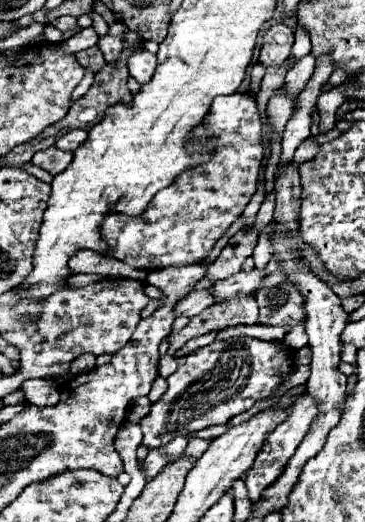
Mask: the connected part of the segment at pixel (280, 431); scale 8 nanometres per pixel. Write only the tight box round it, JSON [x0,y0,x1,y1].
[246,394,316,505]

